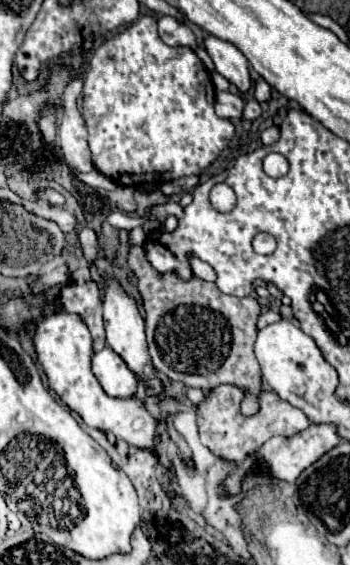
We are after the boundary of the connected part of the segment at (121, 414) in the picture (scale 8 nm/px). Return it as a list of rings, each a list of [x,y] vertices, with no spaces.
[[[53,313],[47,317],[39,317],[37,329],[33,335],[33,343],[37,349],[37,359],[47,375],[49,389],[59,395],[59,399],[75,413],[81,415],[85,425],[95,427],[103,433],[113,435],[115,439],[125,441],[129,447],[155,451],[157,447],[157,421],[145,409],[145,405],[137,397],[113,399],[105,395],[99,381],[91,371],[91,335],[87,325],[79,315],[69,313]]]

